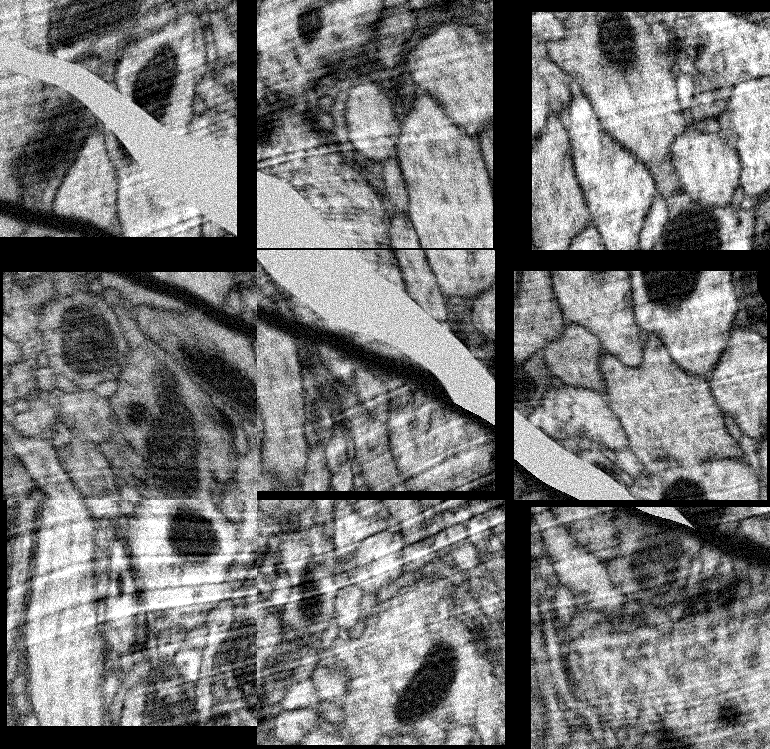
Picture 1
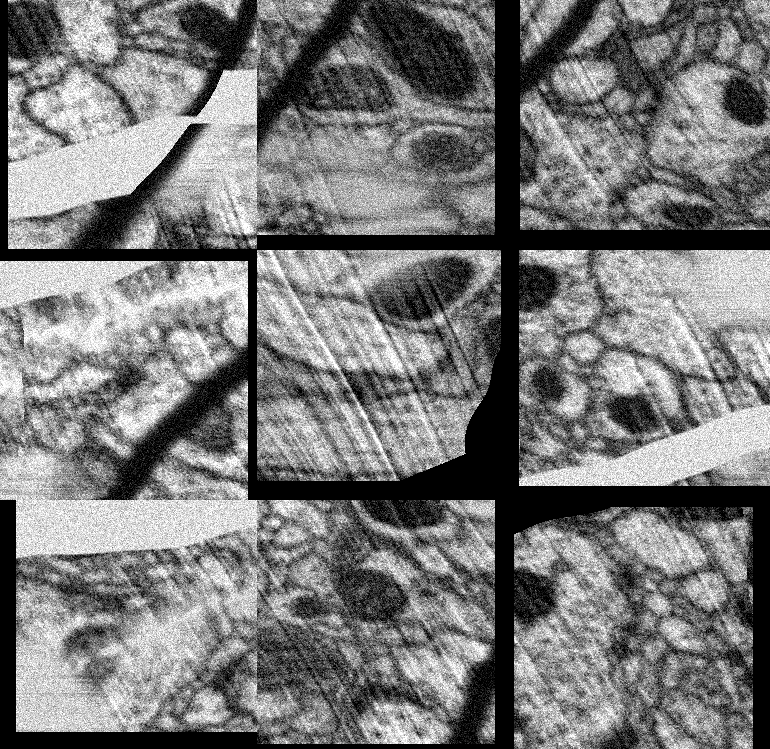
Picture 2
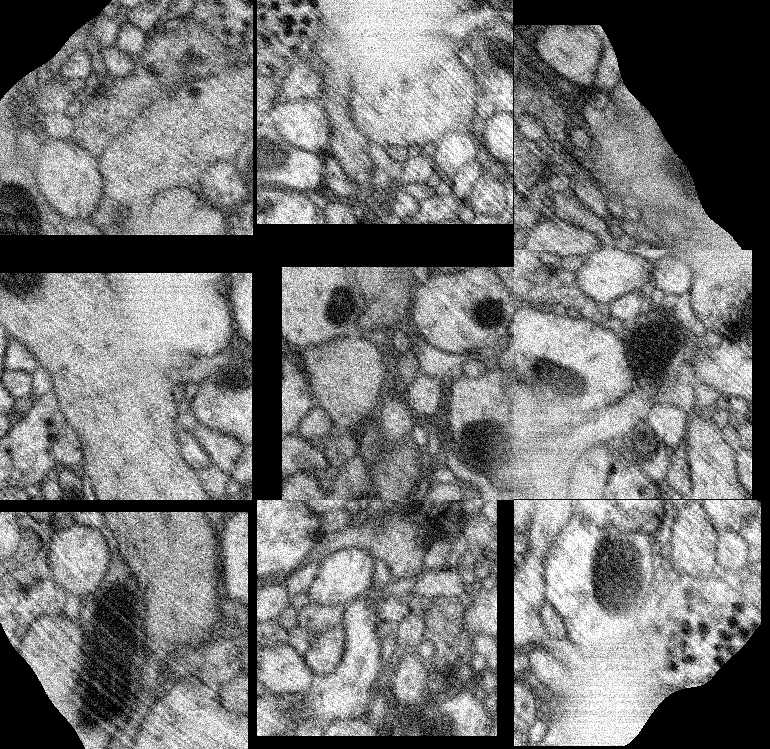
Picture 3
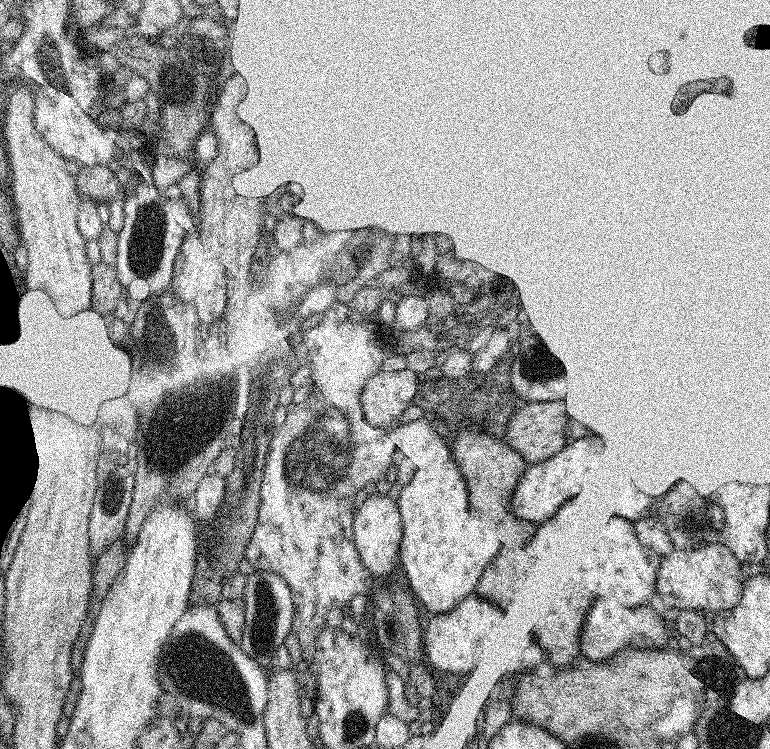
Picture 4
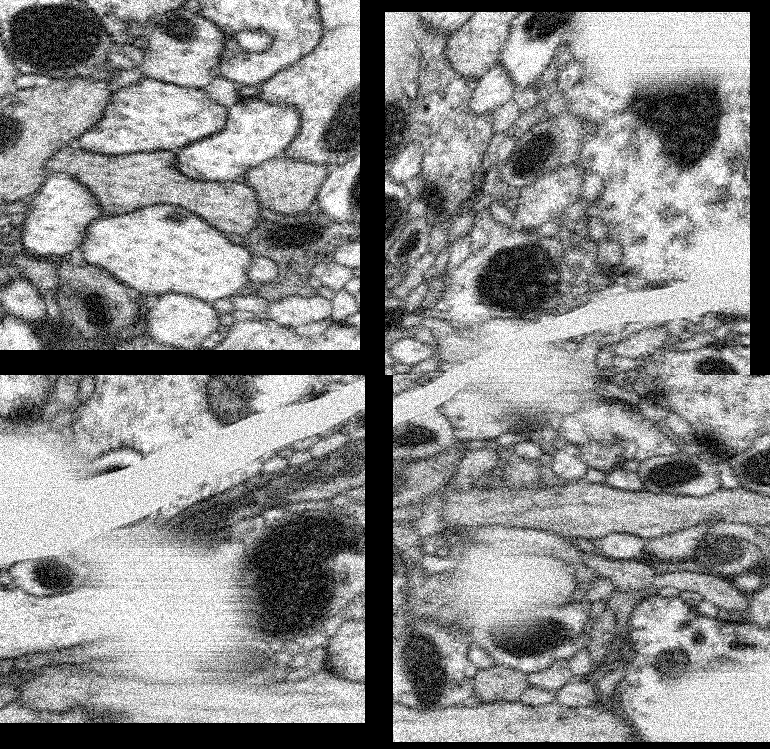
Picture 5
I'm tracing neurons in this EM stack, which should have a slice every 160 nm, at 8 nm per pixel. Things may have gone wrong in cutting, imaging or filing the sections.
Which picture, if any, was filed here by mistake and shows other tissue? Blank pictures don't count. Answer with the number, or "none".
3

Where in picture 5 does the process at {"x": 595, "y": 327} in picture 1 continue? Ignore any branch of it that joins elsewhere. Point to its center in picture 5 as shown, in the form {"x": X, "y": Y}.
{"x": 256, "y": 131}

